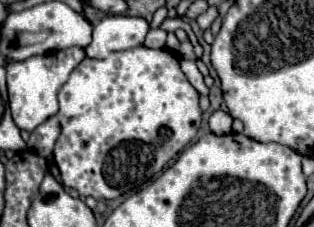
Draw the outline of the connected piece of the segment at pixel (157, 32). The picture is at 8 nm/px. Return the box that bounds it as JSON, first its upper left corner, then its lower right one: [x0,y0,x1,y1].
[144,29,166,49]

